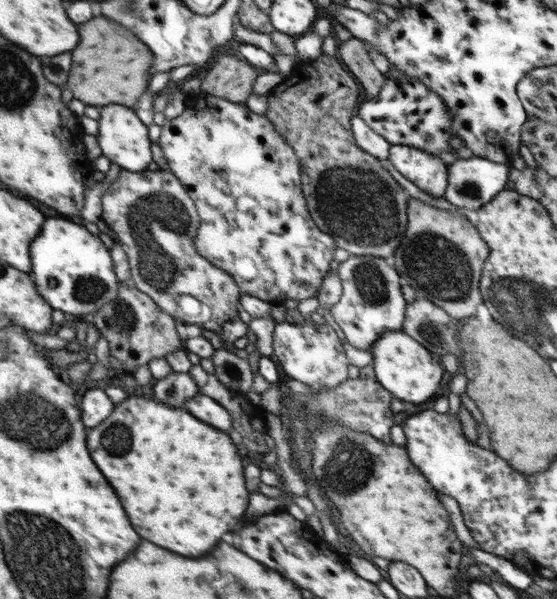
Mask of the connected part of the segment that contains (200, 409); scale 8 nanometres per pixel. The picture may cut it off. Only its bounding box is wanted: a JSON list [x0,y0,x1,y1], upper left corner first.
[184,392,232,432]

